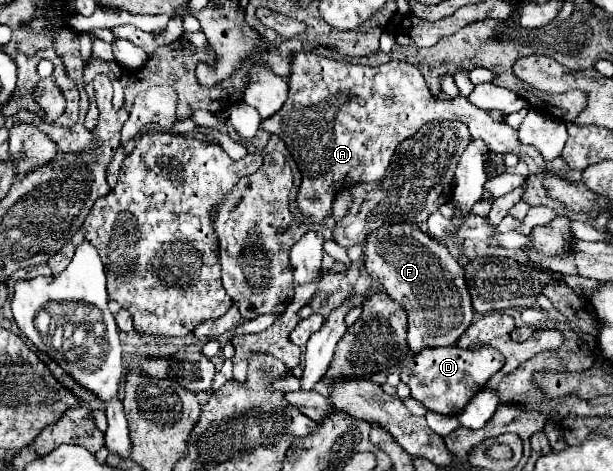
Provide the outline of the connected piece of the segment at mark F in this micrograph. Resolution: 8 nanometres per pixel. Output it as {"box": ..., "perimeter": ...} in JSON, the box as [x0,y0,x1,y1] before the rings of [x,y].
{"box":[365,223,473,353],"perimeter":[[[395,223],[371,231],[365,241],[365,271],[385,287],[385,293],[399,301],[409,315],[407,345],[413,353],[425,347],[455,345],[473,323],[473,305],[465,273],[457,257],[413,223]]]}

